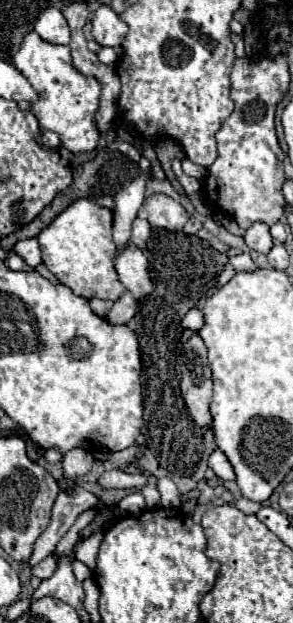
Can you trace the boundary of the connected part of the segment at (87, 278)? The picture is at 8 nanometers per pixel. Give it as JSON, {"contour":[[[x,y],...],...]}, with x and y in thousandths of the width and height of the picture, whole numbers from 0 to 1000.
{"contour":[[[263,319],[126,380],[160,432],[201,448],[201,454],[229,457],[270,477],[399,483],[427,470],[427,461],[406,454],[386,432],[392,387],[379,380],[379,361],[386,342],[372,335],[304,319]]]}

